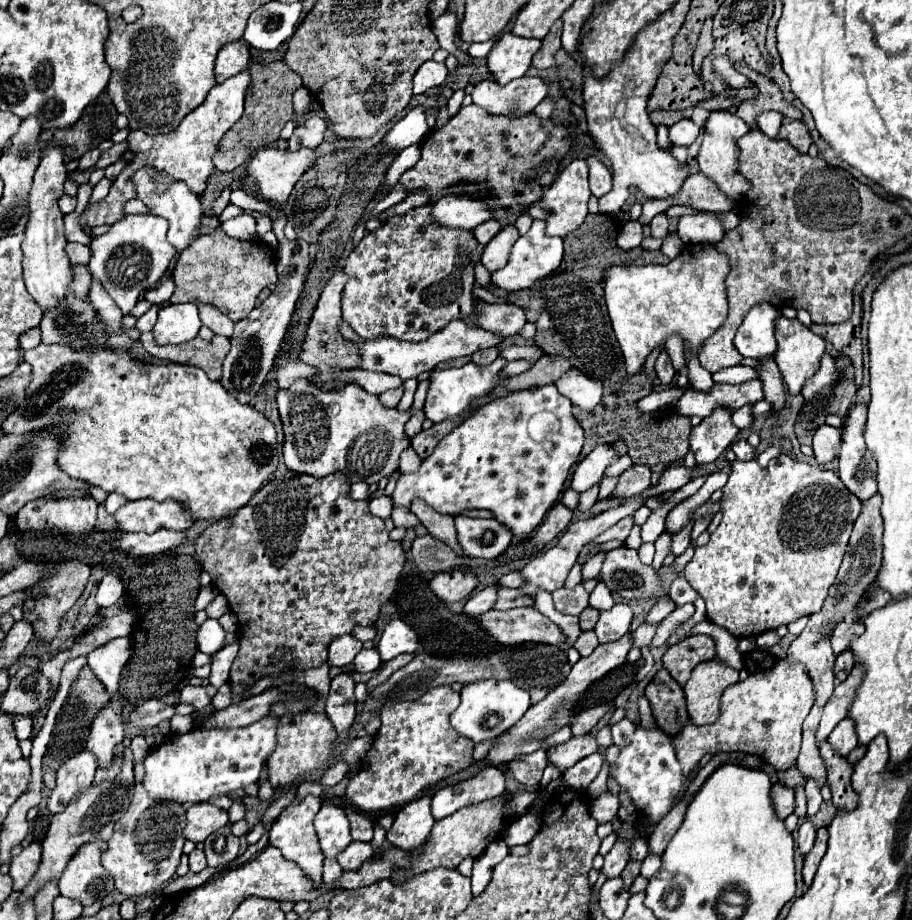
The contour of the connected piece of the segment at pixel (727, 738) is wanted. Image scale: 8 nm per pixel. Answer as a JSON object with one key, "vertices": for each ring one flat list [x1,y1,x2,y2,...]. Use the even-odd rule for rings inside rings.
{"vertices":[[778,658,772,668,750,674,746,680,732,684,722,694,722,714,710,726,688,724,674,738,676,754,688,776,706,752,750,752,758,754,776,772,796,764,802,738,802,722,808,716,816,698,812,678,804,664]]}

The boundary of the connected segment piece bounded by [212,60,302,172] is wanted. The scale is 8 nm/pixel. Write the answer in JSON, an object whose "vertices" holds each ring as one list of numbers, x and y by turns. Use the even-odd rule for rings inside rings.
{"vertices":[[284,60,272,62,272,64,252,64,250,68,252,84,246,92,246,108,242,118,222,136,218,150,212,156,212,162,216,170,220,172,232,172,238,166,242,166,258,148,268,146,270,142,276,142,280,138,280,132,284,124,294,116,292,110,292,94,302,86,300,76,296,76,294,70,288,68]]}

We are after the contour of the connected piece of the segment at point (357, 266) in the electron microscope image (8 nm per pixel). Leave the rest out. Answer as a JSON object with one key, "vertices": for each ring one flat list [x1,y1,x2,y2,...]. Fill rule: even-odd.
{"vertices":[[428,206,414,208,402,218,384,222,382,228,362,238,344,264,348,282,342,292,342,318,360,338,394,336,398,340,426,340,450,320,464,318,472,312,476,244,472,232,444,232,444,228,432,228,432,224,428,224]]}

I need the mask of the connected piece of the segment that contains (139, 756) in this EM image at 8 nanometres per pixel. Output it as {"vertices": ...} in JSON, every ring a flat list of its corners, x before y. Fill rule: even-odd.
{"vertices":[[134,736,132,738,132,744,130,744,130,750,132,750,132,760,134,764,138,764,140,760,144,760,144,756,148,754,150,746,146,744,146,740,142,736]]}

